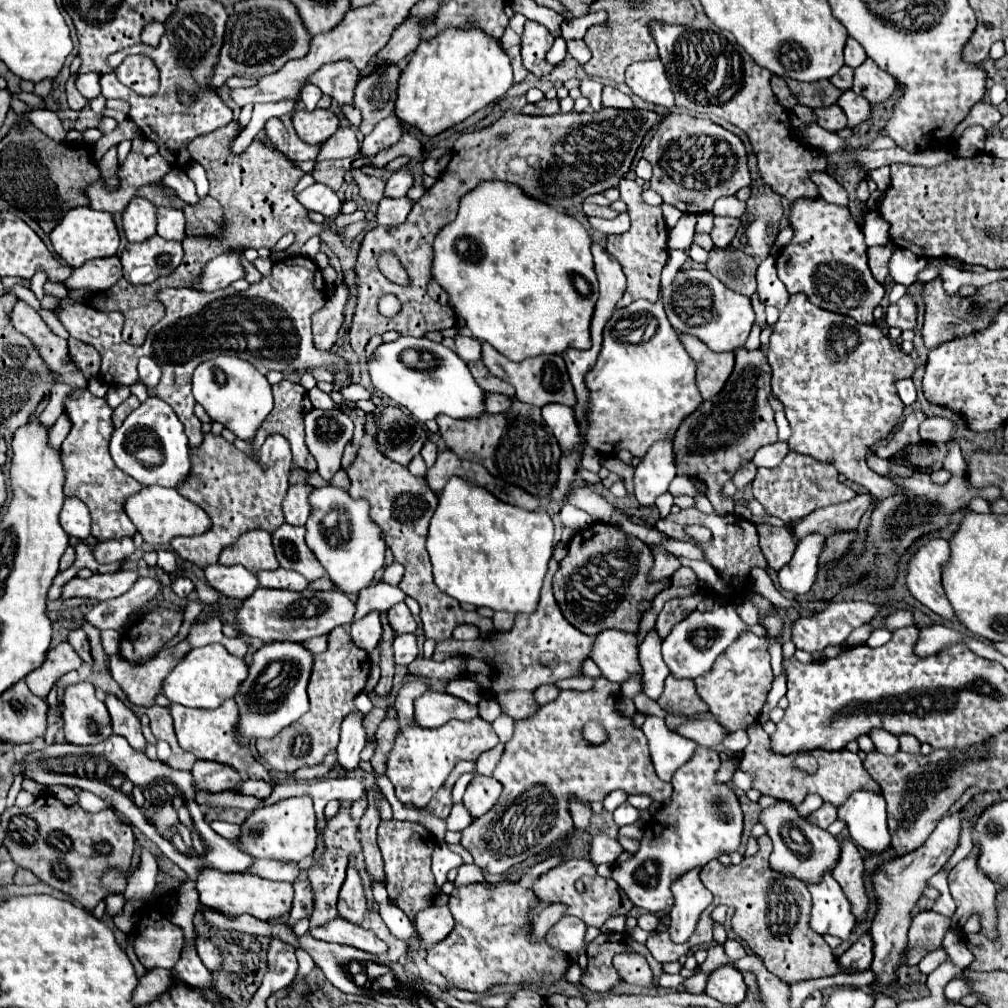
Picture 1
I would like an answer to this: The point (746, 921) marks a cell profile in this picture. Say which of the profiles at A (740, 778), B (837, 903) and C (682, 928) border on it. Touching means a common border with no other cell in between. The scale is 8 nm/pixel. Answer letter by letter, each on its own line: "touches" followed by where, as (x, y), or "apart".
A: apart
B: touches (810, 912)
C: touches (705, 887)

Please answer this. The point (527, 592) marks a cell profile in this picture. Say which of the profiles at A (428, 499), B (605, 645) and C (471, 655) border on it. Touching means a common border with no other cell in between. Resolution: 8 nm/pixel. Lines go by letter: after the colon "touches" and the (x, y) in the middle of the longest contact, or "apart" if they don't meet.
A: touches (429, 557)
B: apart
C: touches (539, 592)

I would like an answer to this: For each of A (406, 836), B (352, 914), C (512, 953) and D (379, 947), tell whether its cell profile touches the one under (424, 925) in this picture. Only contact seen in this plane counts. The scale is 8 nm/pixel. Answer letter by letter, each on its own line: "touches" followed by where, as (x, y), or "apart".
A: touches (421, 910)
B: apart
C: touches (449, 932)
D: apart

